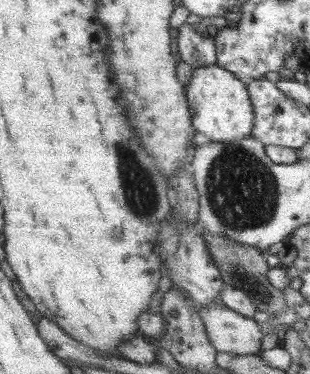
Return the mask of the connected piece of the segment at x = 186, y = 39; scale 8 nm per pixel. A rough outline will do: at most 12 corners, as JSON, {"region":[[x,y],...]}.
{"region":[[194,20],[178,28],[179,56],[192,68],[216,65],[216,40]]}

